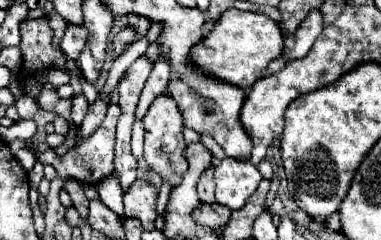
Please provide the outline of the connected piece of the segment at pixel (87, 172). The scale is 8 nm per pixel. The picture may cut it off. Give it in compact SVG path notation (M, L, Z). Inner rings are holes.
M111 104L103 124L91 134L91 138L83 140L83 144L75 144L63 156L57 156L53 150L45 150L39 156L39 162L53 166L57 170L57 178L61 182L67 182L67 180L77 180L81 184L97 184L97 182L101 182L103 178L113 174L113 146L115 146L115 126L117 126L119 114L121 114L119 106Z

